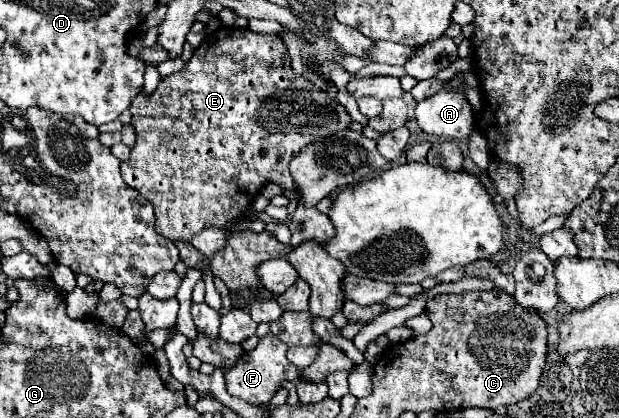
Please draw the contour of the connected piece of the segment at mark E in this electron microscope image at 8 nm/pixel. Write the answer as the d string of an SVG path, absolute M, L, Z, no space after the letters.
M220 27L220 29L216 29L216 31L210 31L210 33L202 39L200 47L194 49L190 61L186 63L186 67L184 67L182 71L172 73L172 75L168 75L168 77L162 77L160 83L158 83L158 87L156 87L156 91L154 91L152 95L146 95L144 91L140 91L140 95L136 95L136 99L132 99L130 113L132 113L132 127L134 127L134 131L136 131L136 145L132 147L130 159L122 163L122 179L126 181L128 187L132 187L134 191L138 191L142 197L146 197L146 199L154 205L156 231L158 231L160 235L172 239L172 241L178 241L178 239L190 241L198 231L202 231L202 229L208 227L208 225L216 225L216 227L226 229L226 233L228 233L228 245L212 257L212 273L214 273L216 277L220 277L220 279L228 285L228 289L238 291L238 293L244 295L244 297L250 295L250 293L248 293L250 287L256 287L258 293L260 293L260 297L272 295L270 291L266 291L266 289L258 283L258 279L256 279L256 265L260 265L260 263L264 263L264 261L268 261L268 259L284 257L284 253L288 253L290 247L282 245L280 241L276 241L276 239L274 239L270 233L266 233L266 231L262 231L262 233L254 233L254 231L236 233L236 231L232 231L234 221L236 221L236 219L242 219L242 217L246 215L248 205L252 203L254 195L260 191L260 187L262 187L264 183L270 183L270 181L272 181L272 183L278 183L278 185L284 187L284 189L294 189L296 185L294 185L294 179L292 179L292 175L290 175L290 171L288 171L288 163L290 163L292 155L294 155L296 151L300 151L304 145L312 143L312 139L320 139L320 137L324 137L324 135L334 135L336 131L348 129L348 125L350 125L352 119L350 119L350 115L346 113L346 109L344 109L340 103L332 101L332 99L330 99L328 95L324 95L322 91L314 89L306 79L302 79L302 75L300 75L300 79L296 77L296 73L294 73L292 67L290 67L286 43L284 43L284 39L282 39L280 35L254 33L252 29L228 29L228 27Z

